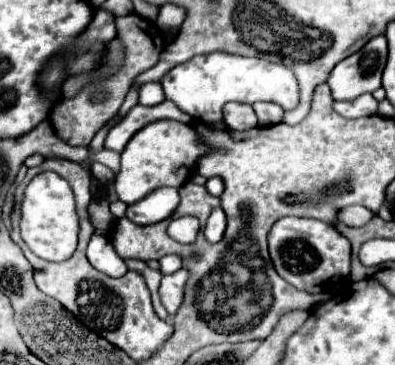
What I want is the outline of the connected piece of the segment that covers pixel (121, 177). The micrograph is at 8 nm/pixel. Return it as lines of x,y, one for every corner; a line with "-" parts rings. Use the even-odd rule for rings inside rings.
154,121
140,129
124,147
120,159
120,171
114,179
114,189
120,201
134,203
146,197
150,191
158,187
180,187
194,173
196,159
202,153
210,151
204,143
198,141
192,125
180,121

